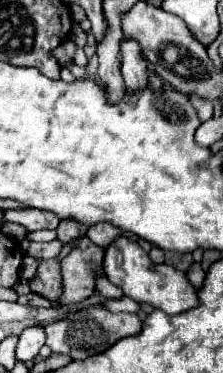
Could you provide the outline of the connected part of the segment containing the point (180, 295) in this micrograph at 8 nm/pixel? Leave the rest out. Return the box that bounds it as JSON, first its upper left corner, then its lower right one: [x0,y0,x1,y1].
[104,237,200,315]

